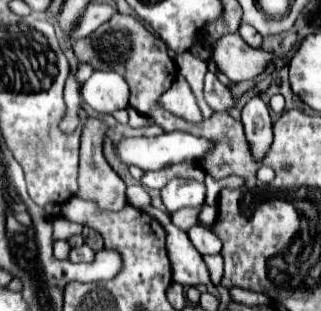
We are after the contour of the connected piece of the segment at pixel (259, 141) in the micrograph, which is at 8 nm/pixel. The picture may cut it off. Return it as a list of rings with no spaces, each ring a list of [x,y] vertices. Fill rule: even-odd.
[[[252,97],[246,101],[242,109],[242,125],[252,147],[254,159],[262,159],[262,155],[270,147],[272,139],[272,121],[268,115],[268,105],[260,97]]]

